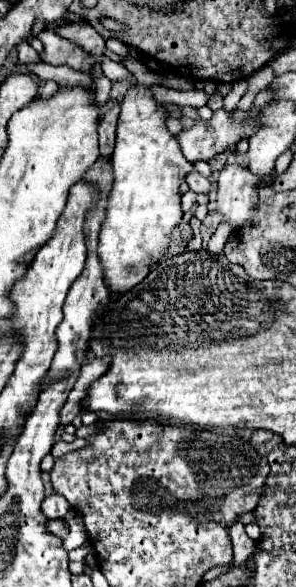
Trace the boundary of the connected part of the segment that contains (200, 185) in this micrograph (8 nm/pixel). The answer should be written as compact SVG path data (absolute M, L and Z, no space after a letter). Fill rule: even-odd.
M193 171L191 175L187 175L187 183L189 183L189 187L198 194L208 194L211 189L209 179L205 179L205 177L203 177L201 173L197 173L197 171Z

